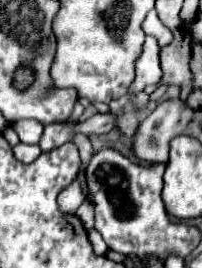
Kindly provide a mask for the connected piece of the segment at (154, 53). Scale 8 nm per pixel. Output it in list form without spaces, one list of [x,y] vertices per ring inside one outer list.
[[[145,37],[145,45],[141,55],[137,57],[137,77],[129,89],[129,93],[141,93],[147,85],[153,85],[161,79],[159,67],[159,45],[155,37]]]

